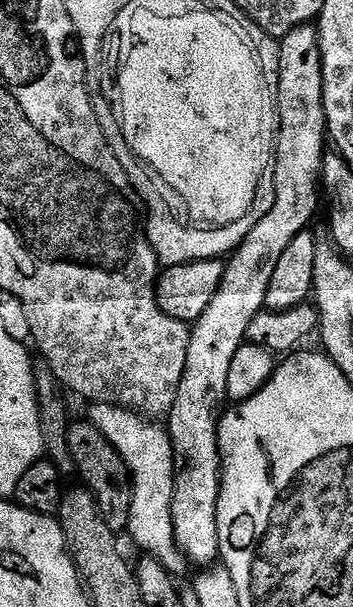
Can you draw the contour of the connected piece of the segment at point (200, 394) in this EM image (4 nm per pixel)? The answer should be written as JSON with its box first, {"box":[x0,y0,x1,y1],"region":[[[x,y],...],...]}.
{"box":[167,24,327,568],"region":[[[306,24],[295,28],[292,32],[280,39],[281,47],[279,48],[279,84],[275,88],[275,109],[277,111],[277,140],[275,149],[273,150],[273,189],[271,197],[273,203],[269,211],[261,217],[259,224],[255,224],[251,228],[251,232],[247,232],[247,236],[238,244],[237,249],[233,251],[231,257],[225,262],[225,271],[223,272],[223,284],[219,284],[219,292],[215,292],[215,300],[211,300],[211,305],[203,312],[203,316],[199,316],[197,322],[192,323],[189,332],[189,343],[187,344],[187,368],[183,368],[183,380],[179,380],[179,392],[175,396],[175,404],[169,409],[167,415],[167,429],[169,439],[173,445],[173,459],[175,460],[175,492],[171,500],[171,518],[173,527],[175,528],[175,540],[177,547],[181,549],[182,554],[190,563],[193,562],[198,568],[208,567],[210,564],[216,563],[219,558],[219,532],[217,531],[217,501],[219,500],[219,492],[221,491],[221,437],[219,436],[219,424],[221,423],[221,415],[227,406],[229,393],[227,392],[227,376],[231,373],[231,360],[235,360],[235,352],[239,352],[241,346],[246,345],[245,337],[247,336],[247,327],[251,324],[251,319],[259,316],[259,312],[265,309],[265,301],[267,300],[267,287],[271,284],[271,275],[275,273],[275,267],[279,261],[279,256],[283,256],[283,251],[287,248],[287,244],[291,244],[291,240],[295,240],[295,236],[299,236],[299,232],[310,229],[309,221],[313,218],[313,213],[318,213],[319,210],[319,195],[322,193],[323,187],[321,184],[321,161],[325,159],[327,153],[327,127],[325,124],[325,109],[323,108],[323,66],[321,64],[321,45],[319,44],[319,36],[317,35],[316,25]]]}

